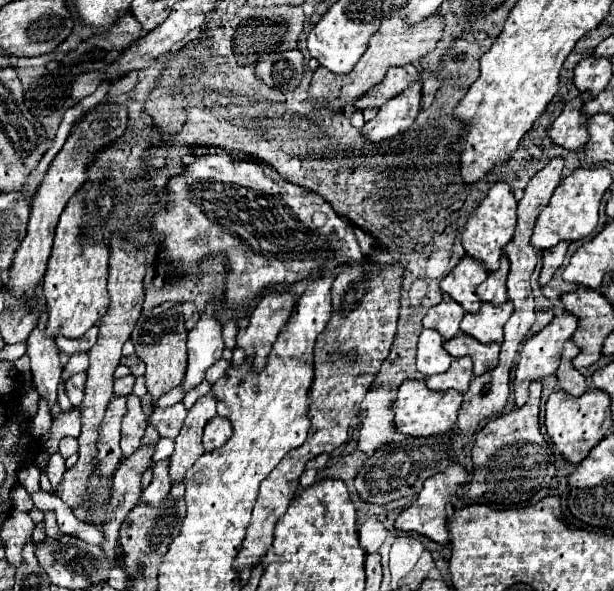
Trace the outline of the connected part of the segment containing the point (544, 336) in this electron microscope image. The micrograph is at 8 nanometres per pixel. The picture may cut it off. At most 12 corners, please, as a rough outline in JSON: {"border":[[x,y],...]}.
{"border":[[573,314],[555,316],[521,344],[513,396],[523,406],[529,382],[555,374]]}

